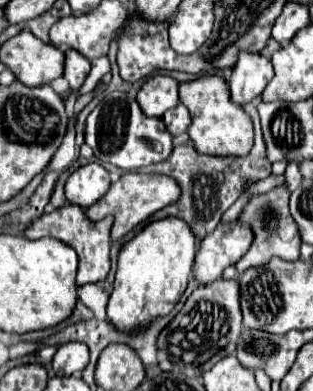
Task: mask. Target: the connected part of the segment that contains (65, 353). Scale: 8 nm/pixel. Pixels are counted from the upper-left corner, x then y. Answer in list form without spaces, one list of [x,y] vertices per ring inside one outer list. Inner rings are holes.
[[[84,343],[60,345],[50,367],[56,375],[74,375],[88,365],[88,347]]]

